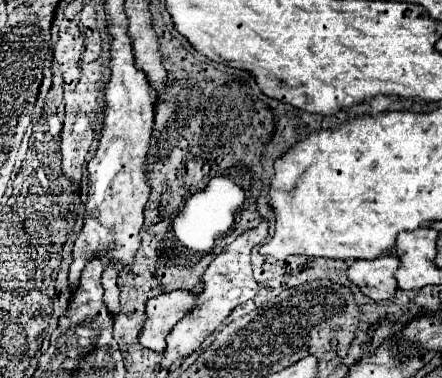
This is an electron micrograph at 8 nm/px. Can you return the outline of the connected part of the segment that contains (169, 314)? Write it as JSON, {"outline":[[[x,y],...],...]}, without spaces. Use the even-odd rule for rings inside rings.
{"outline":[[[173,290],[165,292],[147,302],[147,322],[145,330],[139,336],[139,342],[155,352],[165,350],[165,338],[173,330],[173,326],[193,310],[197,304],[197,294],[189,290]]]}

